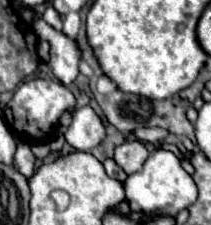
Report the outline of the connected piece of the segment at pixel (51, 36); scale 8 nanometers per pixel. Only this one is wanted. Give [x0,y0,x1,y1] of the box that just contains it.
[34,18,82,84]

